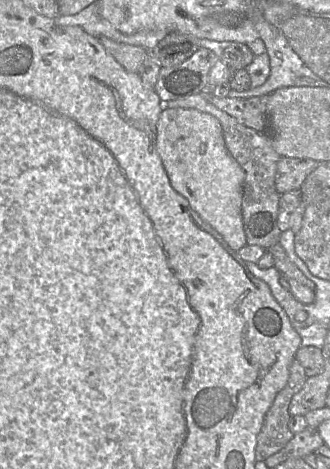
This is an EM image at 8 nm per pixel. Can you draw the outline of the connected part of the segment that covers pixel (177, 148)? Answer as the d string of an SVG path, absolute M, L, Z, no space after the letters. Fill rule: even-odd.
M164 107L157 122L157 152L160 156L163 167L172 187L188 200L192 209L196 211L206 223L215 229L233 250L238 252L242 247L248 245L242 218L242 200L244 192L245 172L229 153L225 145L223 129L220 121L213 115L201 112L197 109Z

